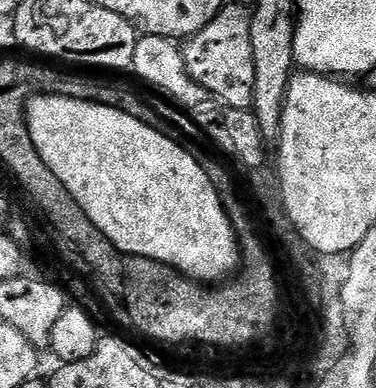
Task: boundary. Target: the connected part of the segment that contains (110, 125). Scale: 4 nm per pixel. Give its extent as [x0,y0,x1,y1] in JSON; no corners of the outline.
[26,94,241,286]

